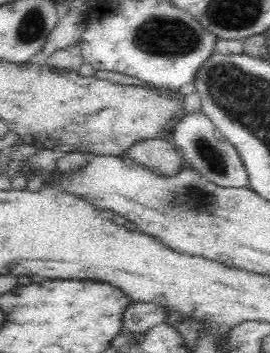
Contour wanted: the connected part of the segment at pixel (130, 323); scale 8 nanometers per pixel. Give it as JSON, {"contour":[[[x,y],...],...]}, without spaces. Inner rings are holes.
{"contour":[[[129,302],[121,315],[121,329],[139,336],[165,321],[167,309],[156,303]]]}

